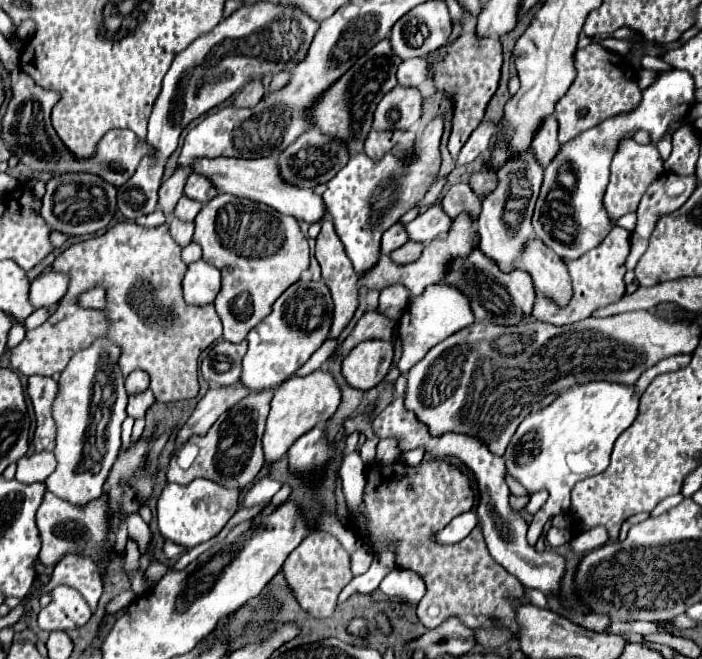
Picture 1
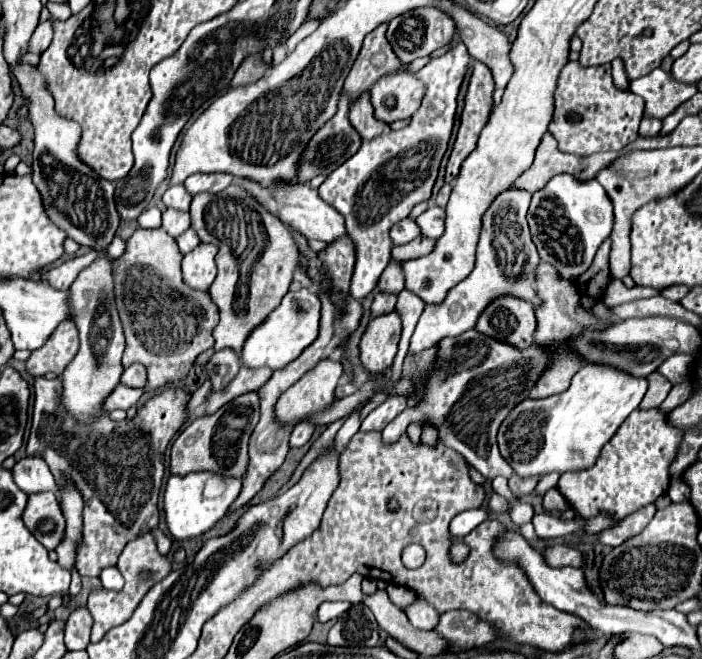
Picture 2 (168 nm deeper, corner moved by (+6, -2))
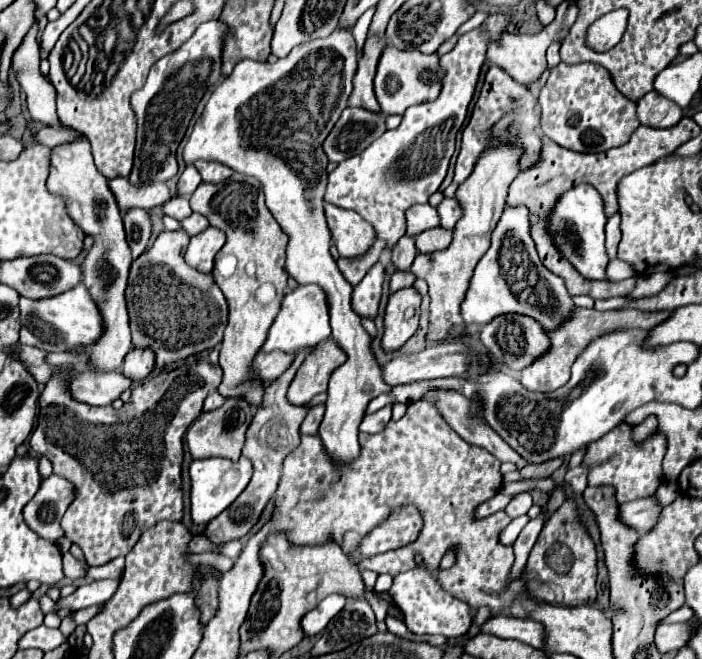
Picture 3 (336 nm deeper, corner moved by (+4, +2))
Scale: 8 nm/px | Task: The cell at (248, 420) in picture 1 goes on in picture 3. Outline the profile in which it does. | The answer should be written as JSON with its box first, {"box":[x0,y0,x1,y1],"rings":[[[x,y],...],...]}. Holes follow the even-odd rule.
{"box":[185,398,253,462],"rings":[[[229,398],[221,408],[211,412],[201,412],[201,416],[191,424],[185,434],[185,442],[193,460],[203,458],[227,458],[231,462],[239,460],[241,448],[245,444],[245,432],[253,420],[253,408],[245,398]]]}

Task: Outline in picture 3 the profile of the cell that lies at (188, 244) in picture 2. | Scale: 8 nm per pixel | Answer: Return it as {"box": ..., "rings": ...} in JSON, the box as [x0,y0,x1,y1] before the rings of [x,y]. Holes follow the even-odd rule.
{"box":[181,214,207,236],"rings":[[[191,214],[189,218],[185,218],[183,222],[181,222],[181,228],[189,234],[189,236],[195,236],[195,234],[199,234],[199,232],[203,232],[205,228],[207,228],[207,220],[201,216],[201,214]]]}

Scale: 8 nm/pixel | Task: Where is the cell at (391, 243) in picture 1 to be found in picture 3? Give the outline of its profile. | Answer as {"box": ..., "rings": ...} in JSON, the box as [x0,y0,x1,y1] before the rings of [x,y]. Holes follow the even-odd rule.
{"box":[407,204,439,236],"rings":[[[421,204],[421,206],[413,206],[407,210],[407,234],[409,236],[417,236],[423,230],[429,230],[435,226],[439,226],[439,218],[433,206]]]}

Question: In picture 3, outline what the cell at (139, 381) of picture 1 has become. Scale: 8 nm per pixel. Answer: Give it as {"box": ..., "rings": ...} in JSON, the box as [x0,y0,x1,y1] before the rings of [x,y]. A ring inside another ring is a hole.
{"box":[121,350,155,382],"rings":[[[131,350],[125,356],[121,372],[131,380],[141,382],[151,374],[153,364],[155,364],[155,356],[151,354],[151,350]]]}

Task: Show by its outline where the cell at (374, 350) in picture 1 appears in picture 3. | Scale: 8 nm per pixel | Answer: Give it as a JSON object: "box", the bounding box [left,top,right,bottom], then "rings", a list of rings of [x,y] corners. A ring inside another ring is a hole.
{"box":[381,288,421,352],"rings":[[[403,288],[389,296],[381,338],[381,348],[385,352],[399,350],[415,334],[419,326],[419,304],[421,296],[415,288]]]}

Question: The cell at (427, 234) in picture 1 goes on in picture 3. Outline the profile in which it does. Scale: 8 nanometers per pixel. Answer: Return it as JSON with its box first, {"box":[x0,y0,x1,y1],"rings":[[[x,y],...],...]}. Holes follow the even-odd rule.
{"box":[437,198,461,230],"rings":[[[445,198],[439,206],[437,206],[437,214],[439,214],[439,220],[441,220],[441,226],[445,230],[453,230],[453,226],[457,224],[459,216],[461,216],[461,210],[457,206],[457,202],[453,198]]]}

